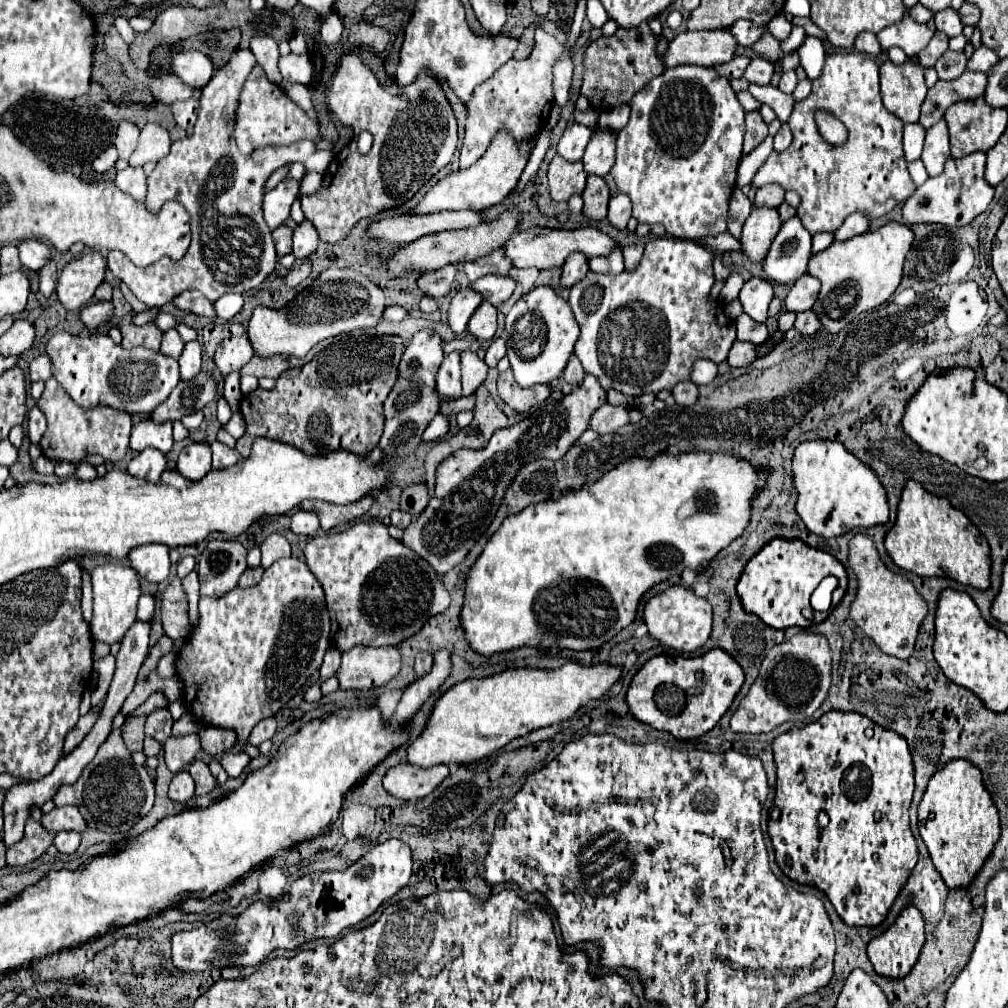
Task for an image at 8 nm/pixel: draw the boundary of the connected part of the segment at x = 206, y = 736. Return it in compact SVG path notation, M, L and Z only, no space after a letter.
M199 729L199 737L201 737L201 745L203 751L209 753L211 757L221 757L223 753L231 751L235 745L235 737L233 733L225 733L223 729Z

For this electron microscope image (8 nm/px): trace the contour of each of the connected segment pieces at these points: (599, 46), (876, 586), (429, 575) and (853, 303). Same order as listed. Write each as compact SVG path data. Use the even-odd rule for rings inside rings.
M639 25L637 29L617 29L611 37L599 37L585 47L583 53L583 85L581 95L589 99L589 105L595 111L607 107L625 105L631 97L641 91L653 77L663 73L663 65L657 59L657 37L651 33L649 25Z
M857 533L849 541L849 567L857 577L857 595L851 603L849 617L863 629L867 637L879 645L883 653L899 659L909 659L915 647L917 629L927 613L925 599L917 593L909 579L885 567L871 537L863 533Z
M361 521L353 527L347 527L345 531L315 535L305 547L305 563L325 593L331 619L329 643L341 649L341 653L353 649L355 645L397 647L405 639L417 635L433 615L443 613L451 603L451 597L433 567L401 541L393 539L383 523L367 525L367 521Z
M887 223L877 231L867 231L849 241L833 241L825 251L815 253L809 259L809 275L821 281L819 299L813 305L821 329L839 333L859 313L875 309L885 303L901 281L901 265L905 253L913 243L913 233L907 225Z

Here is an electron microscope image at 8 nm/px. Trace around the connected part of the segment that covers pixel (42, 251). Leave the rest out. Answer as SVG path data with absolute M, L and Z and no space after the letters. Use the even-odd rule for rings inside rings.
M29 239L19 245L19 259L23 267L39 271L51 259L51 249L41 239Z

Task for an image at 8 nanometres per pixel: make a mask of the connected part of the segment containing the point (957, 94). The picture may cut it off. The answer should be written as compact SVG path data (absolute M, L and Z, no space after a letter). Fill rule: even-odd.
M965 71L961 77L953 81L937 81L937 85L931 87L927 93L927 99L921 107L919 123L927 129L933 127L951 105L983 97L985 87L987 87L987 75L973 71Z

